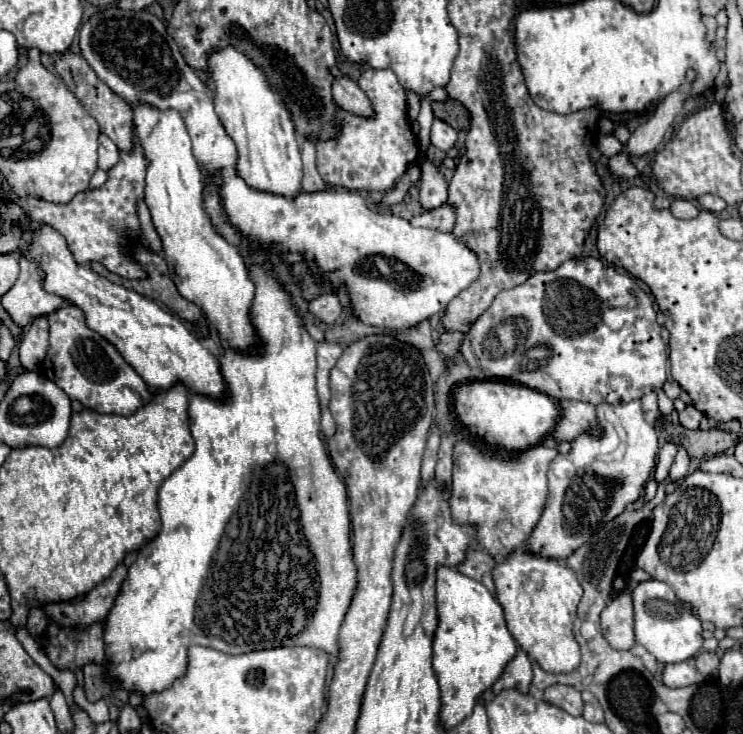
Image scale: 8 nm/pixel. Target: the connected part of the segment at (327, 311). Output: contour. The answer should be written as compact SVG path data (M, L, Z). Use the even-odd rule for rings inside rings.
M323 292L319 298L315 298L313 302L309 302L309 312L317 318L317 320L321 320L321 322L325 322L325 324L335 324L337 320L339 320L339 316L341 316L341 302L339 302L339 298L335 296L335 294L327 294L327 292Z

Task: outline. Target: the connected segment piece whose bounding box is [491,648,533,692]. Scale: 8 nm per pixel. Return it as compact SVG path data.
M517 648L517 654L513 656L513 660L505 666L503 674L499 676L499 680L493 684L493 692L499 692L503 688L519 688L521 692L529 690L533 678L533 670L531 670L531 662L527 658L527 654Z

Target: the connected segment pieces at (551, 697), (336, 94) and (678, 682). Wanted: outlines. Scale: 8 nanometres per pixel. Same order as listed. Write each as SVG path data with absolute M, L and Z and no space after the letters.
M555 684L551 688L545 690L545 700L563 708L565 712L569 712L571 716L581 716L583 712L583 700L581 700L581 692L575 690L573 686L563 686L563 684Z
M337 78L333 84L333 98L343 110L347 110L355 116L361 116L361 118L373 118L375 116L369 98L359 88L359 84L353 80Z
M691 662L667 664L663 670L663 684L667 684L669 688L681 688L695 682L697 682L697 670Z

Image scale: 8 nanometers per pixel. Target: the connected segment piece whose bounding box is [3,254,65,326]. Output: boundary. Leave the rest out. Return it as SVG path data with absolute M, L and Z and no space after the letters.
M21 254L19 266L21 274L13 288L3 296L3 308L19 326L27 326L33 318L55 312L65 298L43 290L45 274L29 256Z

